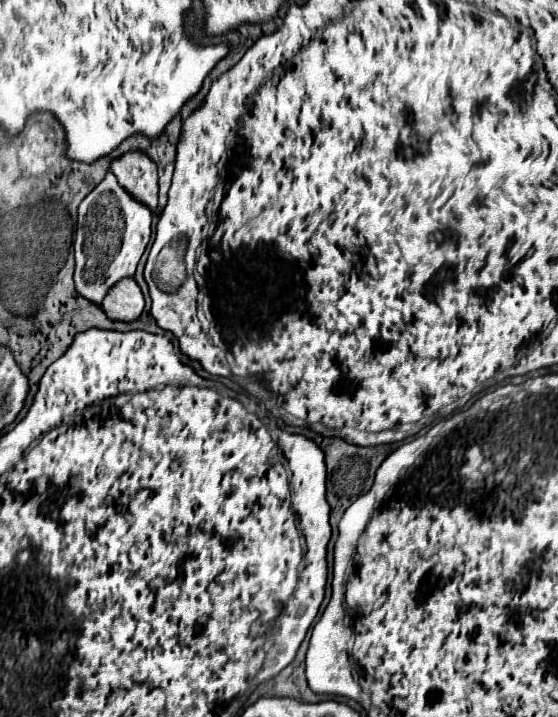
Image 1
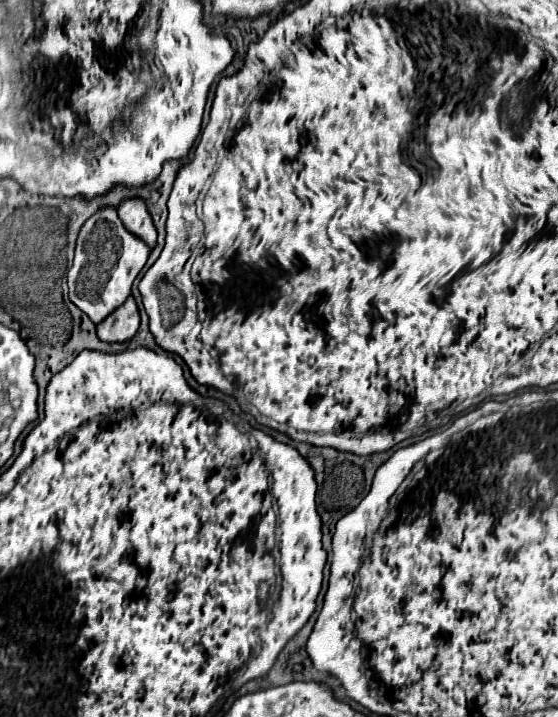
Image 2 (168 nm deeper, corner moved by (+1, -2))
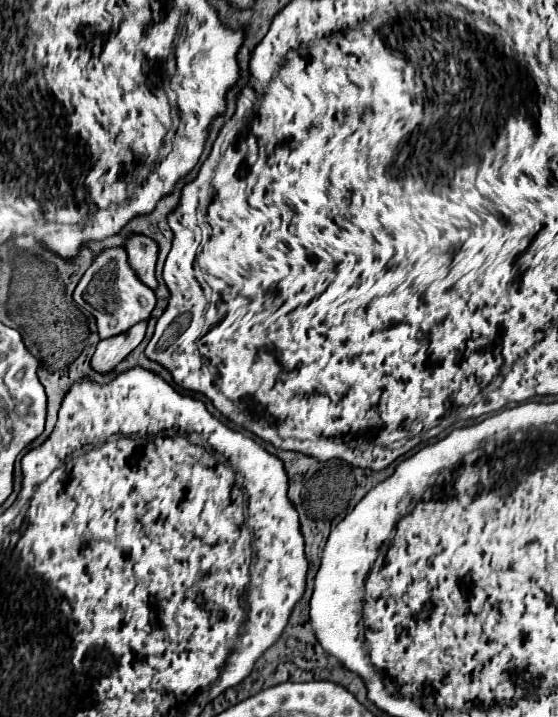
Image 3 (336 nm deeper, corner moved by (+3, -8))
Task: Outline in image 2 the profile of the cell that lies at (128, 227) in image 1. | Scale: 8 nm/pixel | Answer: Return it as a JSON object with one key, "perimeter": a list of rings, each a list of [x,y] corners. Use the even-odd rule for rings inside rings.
{"perimeter":[[[117,209],[97,211],[81,229],[75,249],[75,261],[69,269],[69,299],[75,303],[95,325],[111,315],[131,295],[131,285],[141,273],[149,257],[149,247],[135,239],[119,221]]]}

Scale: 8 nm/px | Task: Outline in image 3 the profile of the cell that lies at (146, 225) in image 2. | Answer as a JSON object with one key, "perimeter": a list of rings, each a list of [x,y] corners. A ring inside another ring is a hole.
{"perimeter":[[[131,233],[125,239],[125,251],[129,255],[129,263],[137,277],[151,289],[157,287],[155,281],[155,261],[159,247],[151,237],[145,237],[141,233]]]}

